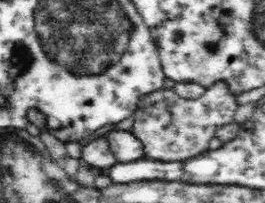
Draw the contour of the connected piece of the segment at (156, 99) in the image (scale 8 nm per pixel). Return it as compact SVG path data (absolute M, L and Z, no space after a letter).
M219 81L207 87L199 99L179 97L171 89L162 89L148 93L140 101L134 112L134 125L131 132L142 142L144 155L150 160L184 161L208 151L208 143L216 130L234 122L239 104L230 93L228 85Z

